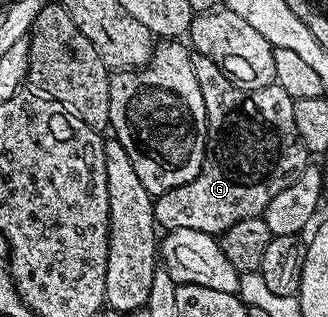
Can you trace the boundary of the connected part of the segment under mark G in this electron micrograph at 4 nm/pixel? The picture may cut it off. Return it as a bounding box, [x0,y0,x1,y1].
[152,54,310,237]

